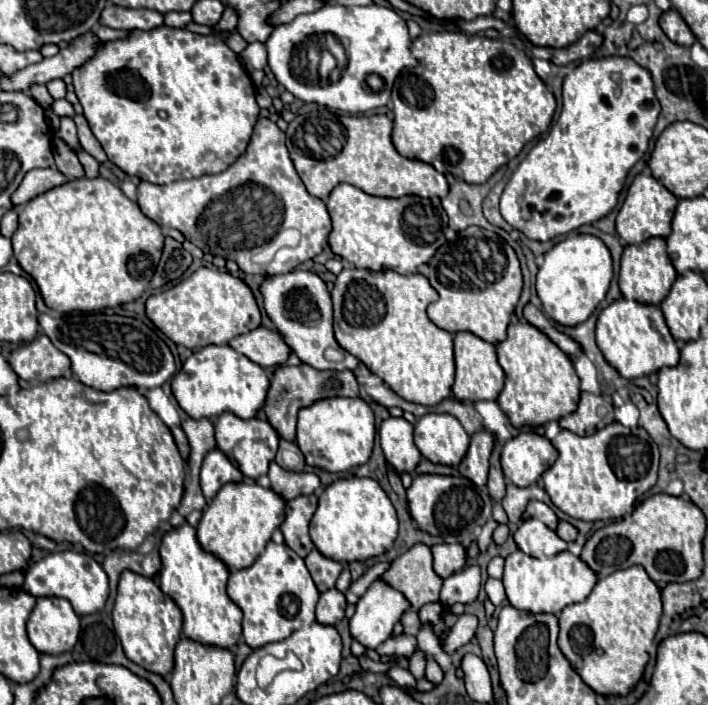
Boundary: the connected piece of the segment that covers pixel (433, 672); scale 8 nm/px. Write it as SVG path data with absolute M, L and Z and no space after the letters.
M430 657L428 659L428 663L426 663L426 677L432 681L432 683L440 683L442 681L442 677L444 677L444 673L442 673L442 669L440 669L440 665Z

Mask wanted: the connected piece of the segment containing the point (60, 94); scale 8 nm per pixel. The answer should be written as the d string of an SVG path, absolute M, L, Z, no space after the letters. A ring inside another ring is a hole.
M54 79L54 81L50 81L46 87L48 87L48 91L50 91L50 95L52 95L54 99L64 99L64 97L66 97L66 85L64 85L62 79Z

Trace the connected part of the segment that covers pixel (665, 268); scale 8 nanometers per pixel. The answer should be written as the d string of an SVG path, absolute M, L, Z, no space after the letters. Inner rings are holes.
M652 237L640 245L628 245L624 249L618 283L626 299L634 299L646 305L660 305L662 299L670 293L674 281L676 281L676 269L672 267L666 255L666 241L662 237Z

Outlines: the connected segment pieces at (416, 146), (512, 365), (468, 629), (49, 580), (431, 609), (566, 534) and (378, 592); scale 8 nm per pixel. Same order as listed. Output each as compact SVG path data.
M440 31L414 39L412 55L418 59L418 67L398 79L392 89L392 143L402 157L424 161L436 171L450 173L466 183L484 183L498 167L514 159L526 143L550 127L556 99L536 75L530 57L516 45L462 31Z
M526 321L510 325L508 337L496 345L496 351L498 363L506 373L498 405L514 427L540 427L576 411L580 399L580 379L570 357L550 343L542 331L530 327Z
M460 615L458 617L458 621L456 621L456 625L452 627L452 633L448 635L448 639L444 641L444 651L448 651L448 653L454 653L458 647L462 647L462 645L466 645L472 637L474 637L474 633L476 633L476 627L478 627L478 619L476 619L476 615Z
M76 551L50 553L36 565L32 565L26 573L26 581L22 589L34 597L64 597L72 603L78 615L96 613L104 607L108 599L108 579L102 567L88 555Z
M428 603L426 607L420 609L420 621L430 621L436 635L440 635L444 629L444 621L440 619L440 611L442 611L440 603Z
M560 521L558 523L558 527L556 527L556 533L564 539L564 541L574 541L576 537L578 537L578 531L576 531L576 527L572 527L570 523L566 523L566 521Z
M378 579L356 603L356 613L350 619L350 635L364 647L376 649L392 635L400 615L408 609L410 601Z

